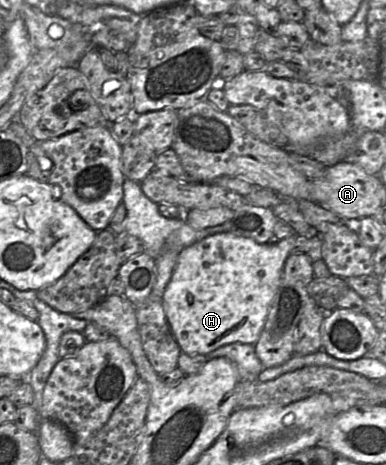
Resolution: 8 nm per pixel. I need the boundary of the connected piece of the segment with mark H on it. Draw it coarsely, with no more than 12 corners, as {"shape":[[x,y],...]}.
{"shape":[[295,236],[180,250],[162,302],[182,353],[256,344]]}

